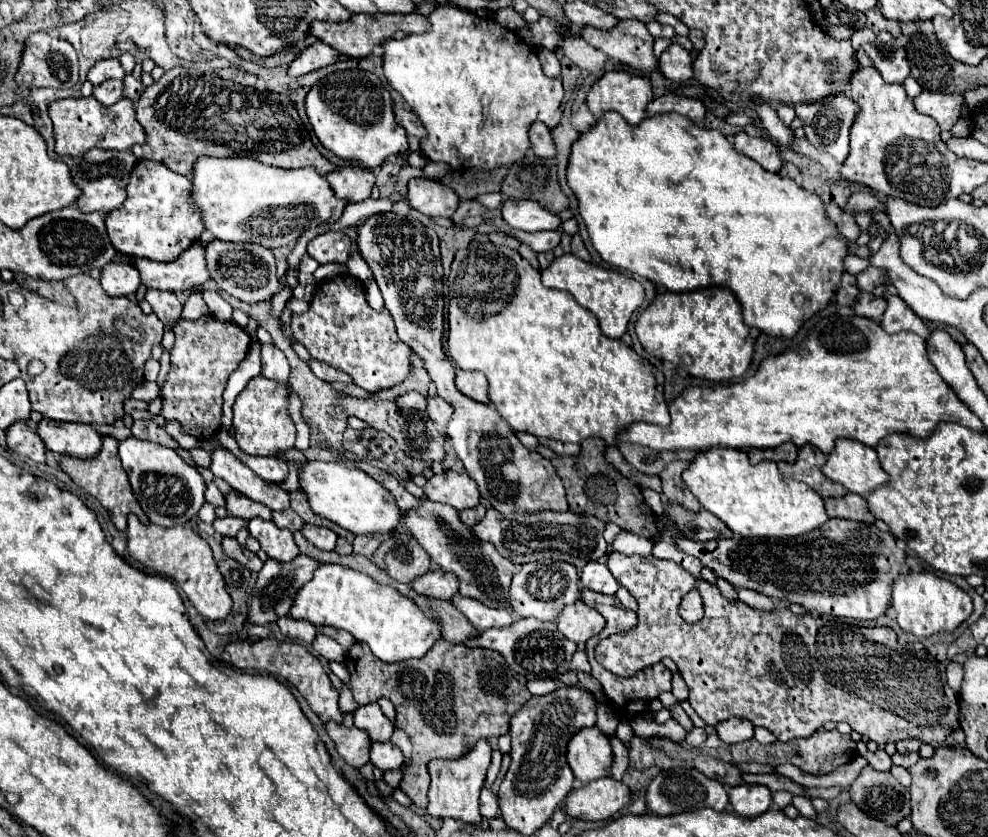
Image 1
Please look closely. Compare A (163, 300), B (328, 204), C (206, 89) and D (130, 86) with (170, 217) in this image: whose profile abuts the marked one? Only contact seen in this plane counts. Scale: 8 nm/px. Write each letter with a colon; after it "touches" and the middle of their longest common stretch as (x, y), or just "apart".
A: apart
B: touches (196, 203)
C: touches (165, 165)
D: apart

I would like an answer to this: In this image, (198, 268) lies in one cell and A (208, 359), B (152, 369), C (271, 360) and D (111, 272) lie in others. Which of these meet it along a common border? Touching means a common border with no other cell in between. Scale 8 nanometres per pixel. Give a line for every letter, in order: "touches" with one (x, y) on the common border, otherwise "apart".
A: apart
B: apart
C: apart
D: touches (137, 271)

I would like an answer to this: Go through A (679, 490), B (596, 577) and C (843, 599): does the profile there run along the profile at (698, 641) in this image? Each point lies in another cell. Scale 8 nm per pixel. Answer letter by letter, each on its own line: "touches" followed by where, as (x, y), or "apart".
A: apart
B: touches (611, 573)
C: touches (813, 614)

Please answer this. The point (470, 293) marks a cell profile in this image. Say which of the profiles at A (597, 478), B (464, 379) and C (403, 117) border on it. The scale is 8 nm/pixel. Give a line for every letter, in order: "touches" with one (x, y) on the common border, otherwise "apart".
A: touches (595, 439)
B: touches (483, 375)
C: apart

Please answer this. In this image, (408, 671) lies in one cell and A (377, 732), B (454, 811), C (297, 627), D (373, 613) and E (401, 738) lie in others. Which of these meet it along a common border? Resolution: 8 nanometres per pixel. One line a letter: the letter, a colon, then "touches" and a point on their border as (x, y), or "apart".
A: touches (367, 702)
B: touches (449, 759)
C: apart
D: touches (395, 661)
E: touches (409, 741)

